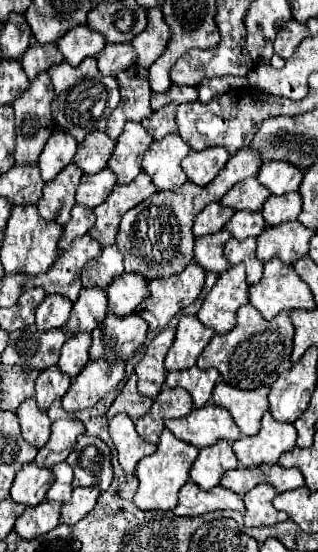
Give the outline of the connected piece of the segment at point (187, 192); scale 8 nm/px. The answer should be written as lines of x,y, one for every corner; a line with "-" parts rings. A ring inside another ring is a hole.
244,147
244,151
238,151
238,155
228,159
226,167
206,187
186,183
178,191
154,193
150,199
142,201
140,205
126,211
126,215
122,217
122,223
120,223
120,231
116,235
116,243
124,255
126,271
140,273
148,281
150,279
164,279
164,277
170,277
170,275
184,271
184,267
188,267
188,263
194,261
192,225
194,225
196,215
206,205
220,201
234,187
234,183
242,181
250,175
256,175
258,169
260,169
258,153
250,151
250,147

